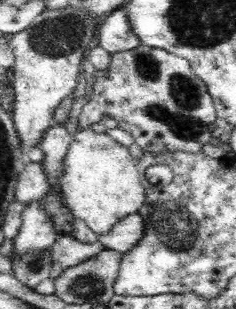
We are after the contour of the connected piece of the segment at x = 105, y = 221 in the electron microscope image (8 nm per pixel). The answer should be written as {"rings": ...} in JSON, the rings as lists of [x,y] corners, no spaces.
{"rings":[[[91,128],[77,131],[67,148],[60,181],[63,197],[73,216],[84,220],[95,234],[105,234],[121,218],[137,213],[146,198],[137,164],[129,149],[106,132],[97,133]]]}

